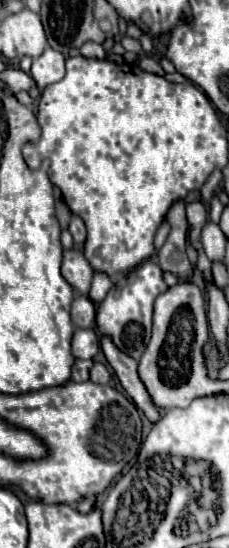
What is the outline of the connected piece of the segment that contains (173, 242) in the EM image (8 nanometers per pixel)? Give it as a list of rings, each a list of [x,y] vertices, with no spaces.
[[[176,202],[170,212],[166,214],[166,220],[170,222],[172,230],[164,242],[164,246],[158,250],[160,268],[164,272],[170,272],[178,276],[178,280],[192,280],[194,268],[186,256],[186,240],[188,240],[188,220],[184,214],[184,202]]]

